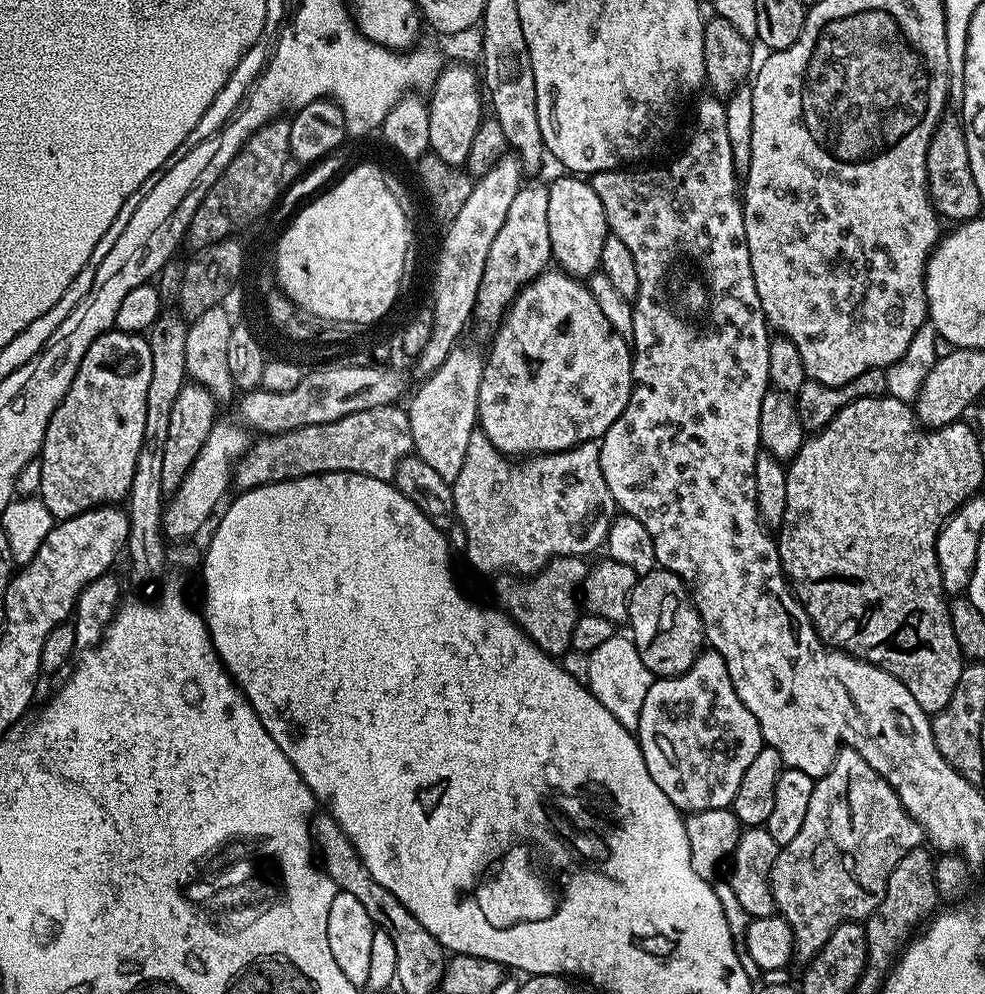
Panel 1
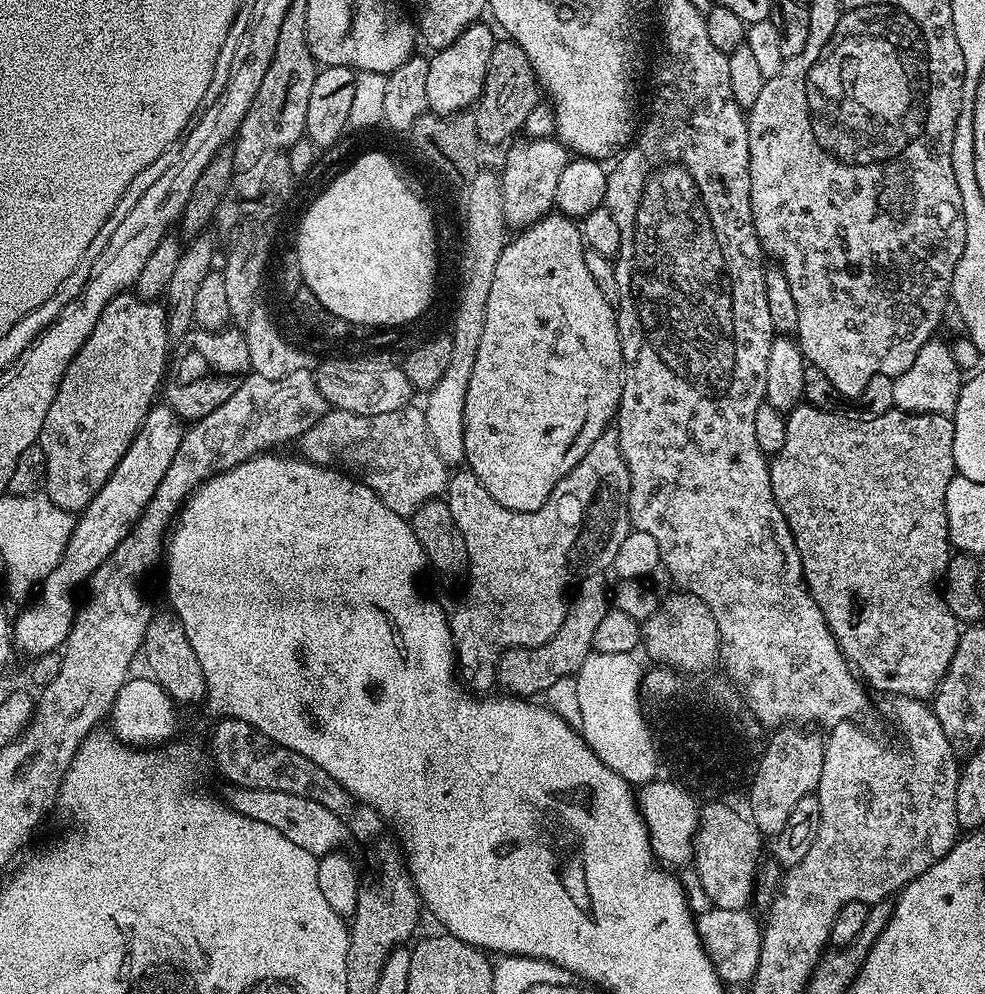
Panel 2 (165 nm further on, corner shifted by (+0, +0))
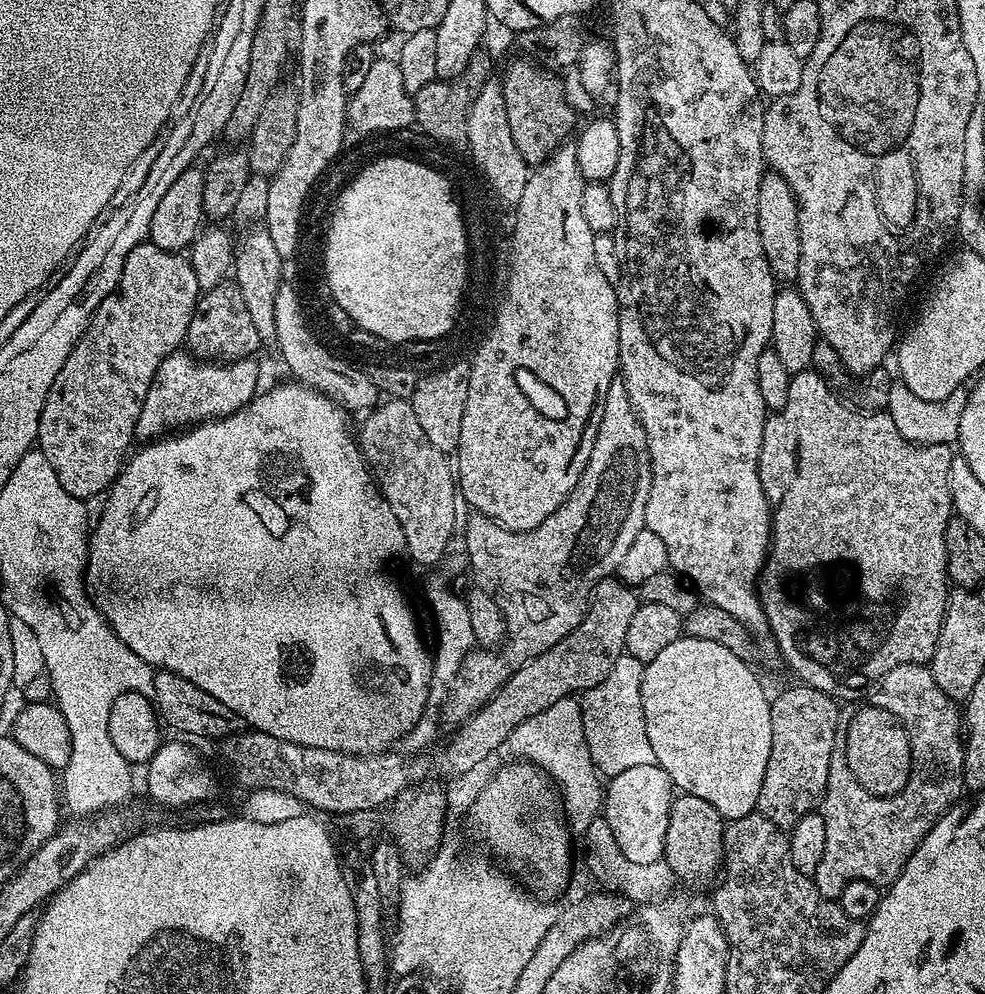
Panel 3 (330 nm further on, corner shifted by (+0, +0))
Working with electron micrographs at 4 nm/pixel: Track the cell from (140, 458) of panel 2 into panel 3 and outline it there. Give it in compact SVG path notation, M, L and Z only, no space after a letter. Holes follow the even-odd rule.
M187 350L171 352L162 358L162 366L154 370L154 382L150 382L150 390L146 390L146 398L142 402L142 414L138 414L136 436L142 438L141 441L151 442L165 434L229 416L246 407L261 387L260 368L256 362L252 358L217 362L197 358Z

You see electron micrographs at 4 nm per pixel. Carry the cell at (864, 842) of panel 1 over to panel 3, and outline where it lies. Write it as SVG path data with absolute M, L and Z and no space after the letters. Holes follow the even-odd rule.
M903 664L894 666L884 675L875 690L869 691L857 700L860 708L852 712L852 716L904 716L908 724L916 724L916 776L910 775L903 782L908 785L908 796L900 796L900 800L872 800L865 795L857 780L849 775L843 759L843 741L834 742L834 750L830 758L830 774L826 782L826 790L822 801L822 815L826 822L826 854L822 854L822 862L814 877L818 890L824 896L839 898L842 890L855 880L874 882L881 886L893 884L902 874L910 854L918 850L922 838L928 831L948 813L949 808L961 799L960 792L964 787L964 745L962 739L962 712L957 701L951 700L934 682L931 667L922 664Z

